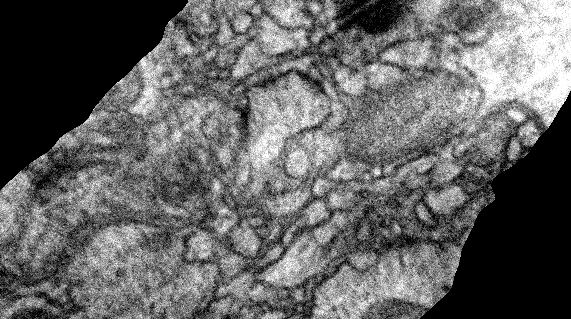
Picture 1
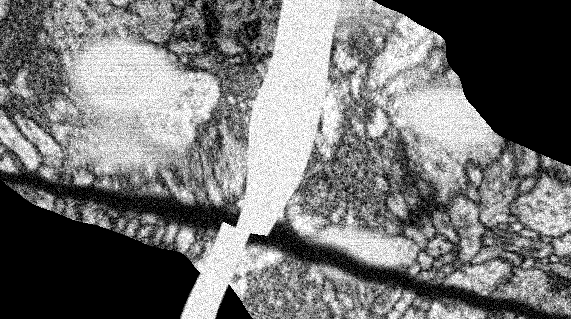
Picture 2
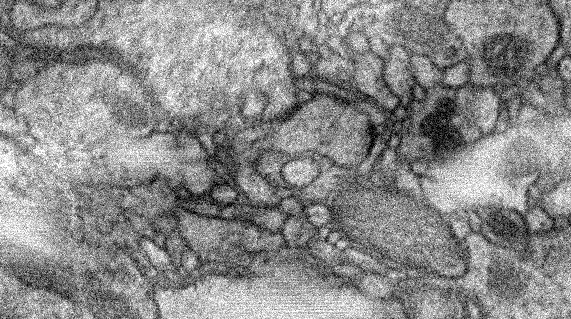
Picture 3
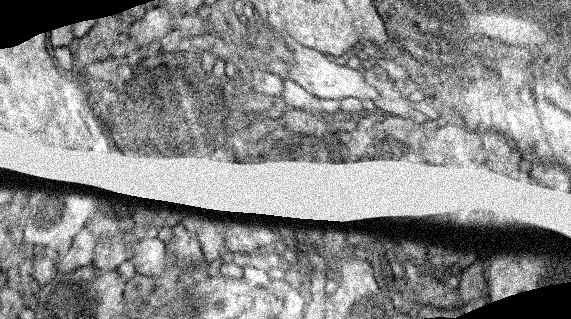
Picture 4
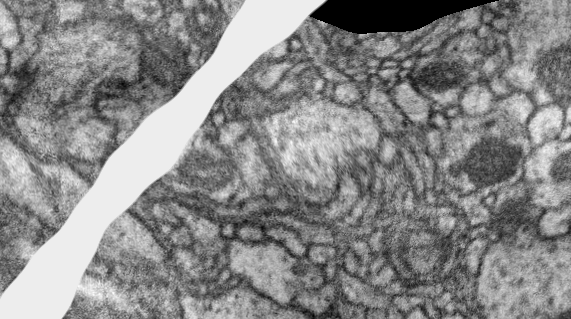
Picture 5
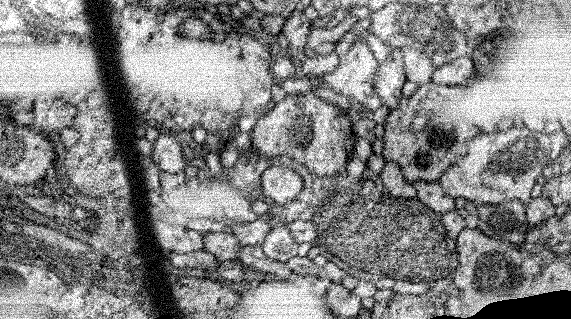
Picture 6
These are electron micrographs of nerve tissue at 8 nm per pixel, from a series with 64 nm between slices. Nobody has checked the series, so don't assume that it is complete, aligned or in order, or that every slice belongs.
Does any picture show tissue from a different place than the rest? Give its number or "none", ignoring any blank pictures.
2

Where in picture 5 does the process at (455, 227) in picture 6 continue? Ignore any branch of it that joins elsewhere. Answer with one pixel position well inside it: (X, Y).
(476, 249)

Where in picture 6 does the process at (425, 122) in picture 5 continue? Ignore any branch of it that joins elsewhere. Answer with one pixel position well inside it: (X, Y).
(353, 79)

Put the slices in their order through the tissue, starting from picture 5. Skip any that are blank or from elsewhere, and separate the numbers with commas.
5, 4, 1, 3, 6

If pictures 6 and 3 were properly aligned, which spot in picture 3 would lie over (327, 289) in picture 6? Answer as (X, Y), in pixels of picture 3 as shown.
(353, 272)

